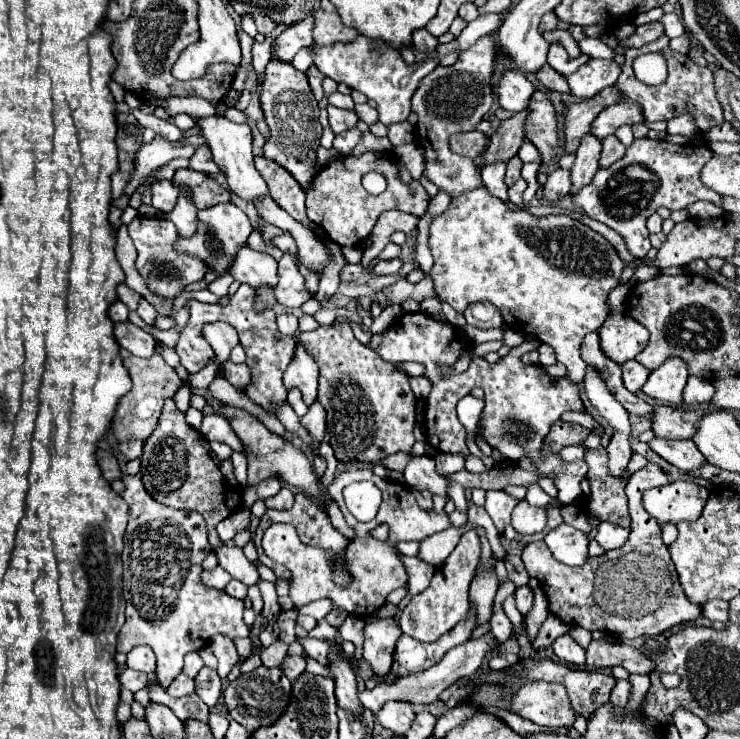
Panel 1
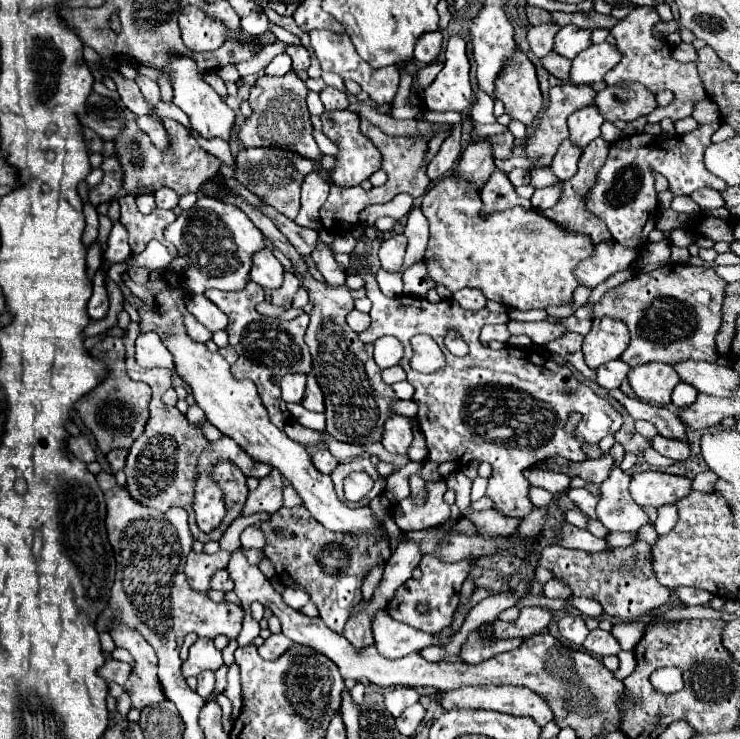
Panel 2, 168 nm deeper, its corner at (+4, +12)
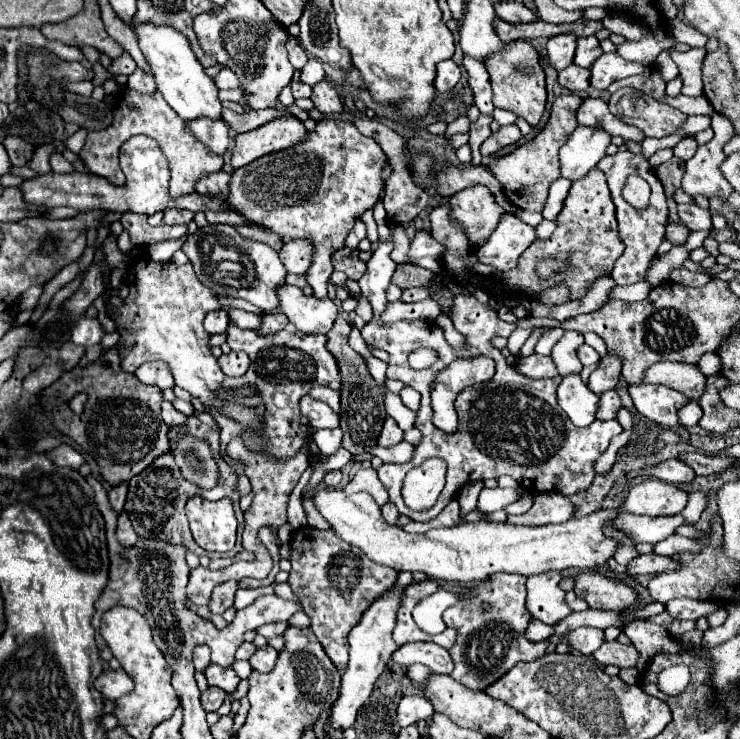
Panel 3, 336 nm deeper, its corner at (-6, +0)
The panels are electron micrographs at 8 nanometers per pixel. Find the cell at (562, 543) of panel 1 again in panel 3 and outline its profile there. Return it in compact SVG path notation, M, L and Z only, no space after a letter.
M642 554L628 564L628 576L636 576L636 574L656 576L660 572L670 572L672 568L678 568L678 564L672 558L658 554Z

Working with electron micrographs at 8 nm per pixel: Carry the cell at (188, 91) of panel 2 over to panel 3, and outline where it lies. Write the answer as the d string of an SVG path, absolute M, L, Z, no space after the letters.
M130 20L130 26L138 38L138 48L142 50L154 78L156 88L162 92L164 100L174 108L174 112L184 120L196 120L196 118L222 118L222 106L218 100L218 88L214 86L212 78L204 74L202 64L196 60L188 38L182 32L176 32L172 26L160 26L160 24L134 24Z

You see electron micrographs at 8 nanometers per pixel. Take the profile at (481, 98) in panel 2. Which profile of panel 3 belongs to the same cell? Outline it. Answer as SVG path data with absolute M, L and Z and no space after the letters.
M464 54L462 66L468 72L468 86L474 94L474 104L478 106L478 110L482 114L492 114L494 106L492 106L492 88L490 88L490 76L484 68L484 64L476 58L470 58Z

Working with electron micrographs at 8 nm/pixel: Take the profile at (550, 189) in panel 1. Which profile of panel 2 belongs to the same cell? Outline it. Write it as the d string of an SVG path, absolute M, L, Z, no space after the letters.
M564 140L552 160L552 172L558 180L570 180L576 170L578 170L578 158L580 158L582 150L578 150L578 146L574 146L570 140Z

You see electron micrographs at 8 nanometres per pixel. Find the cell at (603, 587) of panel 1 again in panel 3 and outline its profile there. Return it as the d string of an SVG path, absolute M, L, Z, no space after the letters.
M598 572L576 576L576 596L586 600L590 608L622 612L636 604L636 592L616 580L604 578Z

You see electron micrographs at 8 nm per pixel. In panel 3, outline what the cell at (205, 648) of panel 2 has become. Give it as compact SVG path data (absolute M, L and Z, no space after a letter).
M210 664L206 668L206 678L208 678L208 686L218 686L218 688L226 690L228 694L236 692L238 682L240 682L238 674L232 668L220 668L216 664Z

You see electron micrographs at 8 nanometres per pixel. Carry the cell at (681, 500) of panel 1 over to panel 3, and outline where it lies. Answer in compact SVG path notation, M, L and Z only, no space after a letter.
M642 480L632 486L622 506L626 512L642 516L672 516L682 512L688 494L662 480Z

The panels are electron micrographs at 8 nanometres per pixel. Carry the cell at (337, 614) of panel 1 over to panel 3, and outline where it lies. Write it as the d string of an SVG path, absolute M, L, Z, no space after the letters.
M300 528L292 532L290 544L292 570L288 584L300 598L302 610L310 616L310 630L314 632L316 640L324 646L336 668L342 670L348 664L348 632L360 622L360 616L370 608L370 604L388 588L392 588L398 572L368 560L360 548L340 540L332 528Z

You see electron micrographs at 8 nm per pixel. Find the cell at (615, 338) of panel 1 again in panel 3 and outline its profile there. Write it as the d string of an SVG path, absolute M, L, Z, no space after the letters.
M604 356L598 364L598 368L590 374L588 378L588 388L600 396L604 394L608 388L616 388L618 380L620 380L620 370L622 370L622 360L616 356Z

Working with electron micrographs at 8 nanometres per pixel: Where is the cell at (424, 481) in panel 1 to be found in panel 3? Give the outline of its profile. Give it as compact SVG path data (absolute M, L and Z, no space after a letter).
M388 416L388 418L384 420L384 428L382 428L380 436L378 436L378 444L380 444L380 446L394 446L394 444L398 444L398 442L402 442L402 430L400 430L398 424Z

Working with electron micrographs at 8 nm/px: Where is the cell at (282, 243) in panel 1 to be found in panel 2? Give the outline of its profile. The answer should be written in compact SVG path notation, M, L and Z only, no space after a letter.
M208 182L202 186L206 196L216 196L228 204L236 204L254 224L262 230L262 234L278 248L284 256L288 256L294 264L294 274L300 280L300 286L306 288L310 302L314 304L314 312L310 312L310 324L306 330L306 344L312 354L312 372L324 390L324 404L326 404L326 432L332 434L340 442L350 444L368 444L368 442L380 442L382 440L382 428L390 416L396 416L390 408L392 402L398 402L394 390L390 384L382 380L382 370L374 362L374 346L364 344L358 340L358 334L348 326L346 316L354 310L354 300L364 296L364 288L352 290L346 284L342 286L328 286L318 280L308 270L308 264L304 256L298 256L296 248L288 244L286 236L274 226L270 218L266 218L262 212L252 208L246 200L234 198L234 196L222 196L218 192L218 186Z

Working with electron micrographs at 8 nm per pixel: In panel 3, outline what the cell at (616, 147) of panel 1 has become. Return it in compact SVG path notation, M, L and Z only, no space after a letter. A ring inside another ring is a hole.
M592 168L584 178L576 180L568 192L568 198L564 200L564 208L556 218L556 230L548 240L536 240L522 256L520 262L514 270L504 272L498 276L502 286L506 290L522 292L522 294L532 294L538 296L540 292L554 288L558 284L566 284L570 290L570 300L580 300L586 296L588 288L592 282L596 282L602 276L610 276L614 262L622 256L624 244L618 236L618 224L614 218L614 204L610 200L606 176L598 170ZM558 252L568 252L570 254L570 268L564 272L564 276L552 276L548 280L540 280L534 272L538 260L546 256L554 256Z

